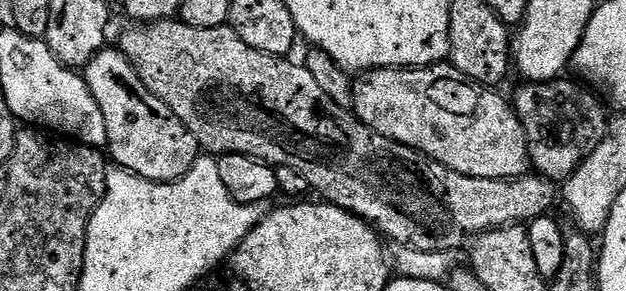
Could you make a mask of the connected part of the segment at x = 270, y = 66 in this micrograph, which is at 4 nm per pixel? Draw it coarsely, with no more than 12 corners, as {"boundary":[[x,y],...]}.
{"boundary":[[228,24],[119,43],[213,156],[295,168],[398,247],[546,217],[558,183],[463,176]]}

